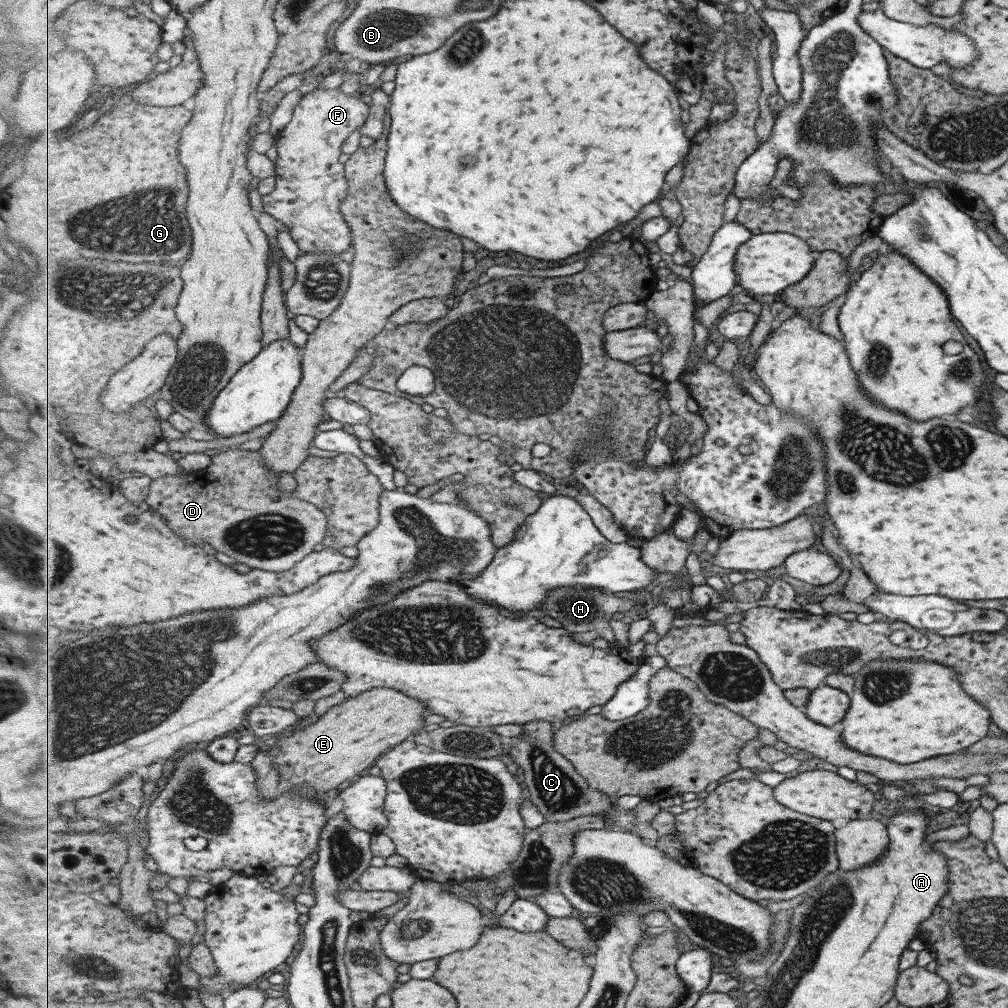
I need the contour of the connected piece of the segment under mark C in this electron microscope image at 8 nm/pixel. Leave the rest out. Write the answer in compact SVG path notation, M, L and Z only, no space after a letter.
M539 719L522 724L525 731L511 742L509 755L525 775L524 783L529 791L531 802L545 817L547 822L569 821L575 818L601 815L608 812L614 798L594 790L587 780L577 773L573 764L565 759L556 749L553 742L555 724Z

